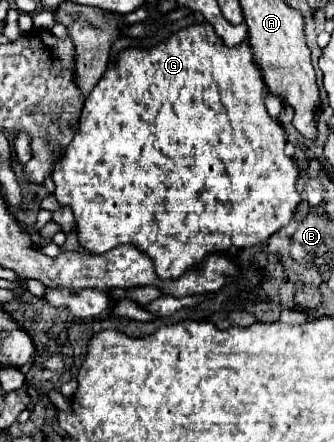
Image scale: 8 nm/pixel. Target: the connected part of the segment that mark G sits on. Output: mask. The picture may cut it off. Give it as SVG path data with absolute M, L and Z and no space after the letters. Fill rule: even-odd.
M208 22L178 30L150 50L130 48L120 52L118 62L108 66L104 76L98 80L98 84L86 98L78 120L78 130L66 148L66 156L52 172L52 180L56 184L56 190L54 190L56 200L62 206L70 206L74 210L78 242L92 254L104 254L120 244L132 244L152 258L156 276L160 280L176 280L186 270L196 266L196 262L202 262L208 254L226 252L228 246L250 248L250 246L264 244L274 232L278 232L292 220L302 196L300 192L296 192L298 168L294 160L286 158L284 154L284 146L286 146L284 128L268 116L262 96L264 96L264 80L262 80L260 68L254 64L250 46L242 42L238 46L228 48L226 44L222 44L222 40L212 30L212 26L208 26Z

